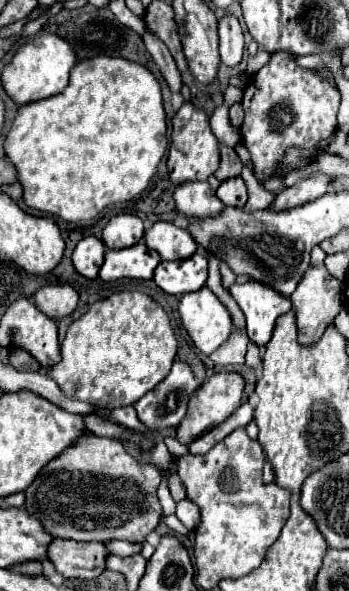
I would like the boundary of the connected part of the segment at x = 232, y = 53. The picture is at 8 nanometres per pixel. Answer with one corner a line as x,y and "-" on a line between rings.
222,17
218,21
218,43
220,61
228,67
240,65
244,57
244,35
236,17

